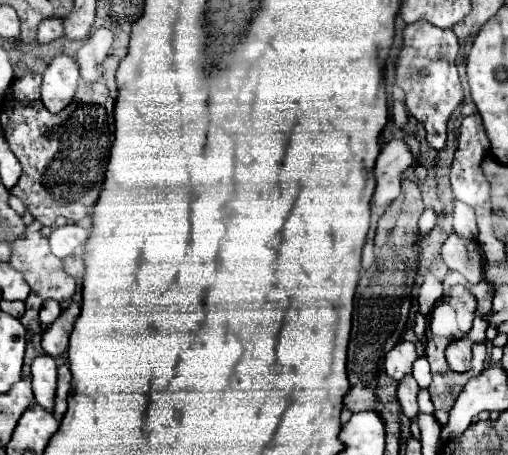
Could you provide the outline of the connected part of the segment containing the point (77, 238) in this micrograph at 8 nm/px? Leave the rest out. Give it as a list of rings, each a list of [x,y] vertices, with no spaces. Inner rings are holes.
[[[66,224],[58,226],[50,234],[50,248],[52,254],[58,258],[70,256],[74,250],[78,250],[88,238],[88,232],[78,224]]]

